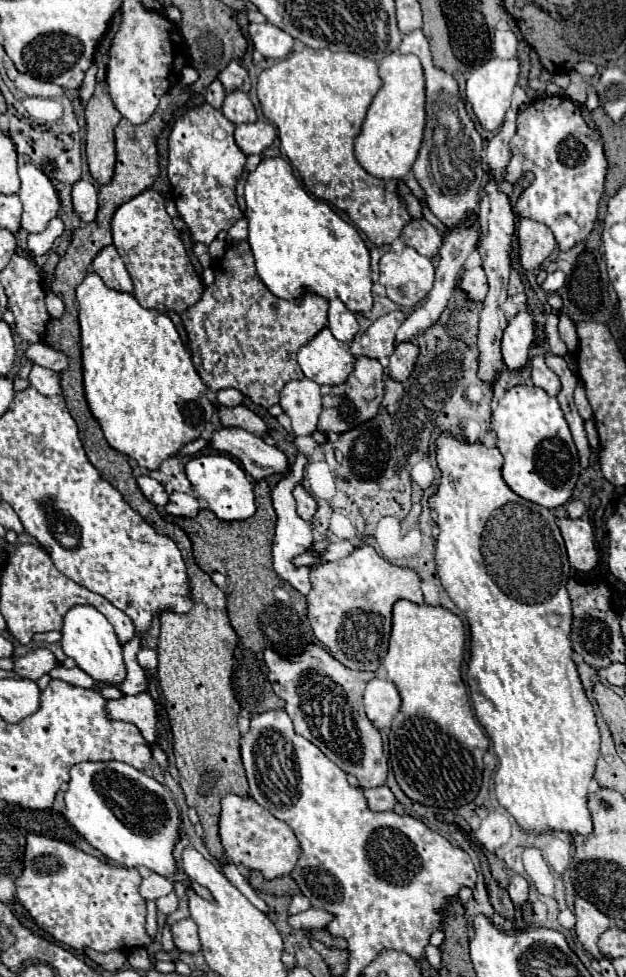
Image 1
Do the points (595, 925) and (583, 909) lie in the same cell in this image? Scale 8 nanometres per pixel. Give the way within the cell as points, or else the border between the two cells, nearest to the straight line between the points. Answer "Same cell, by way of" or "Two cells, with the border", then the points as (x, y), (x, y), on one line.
Same cell, by way of (587, 919)

